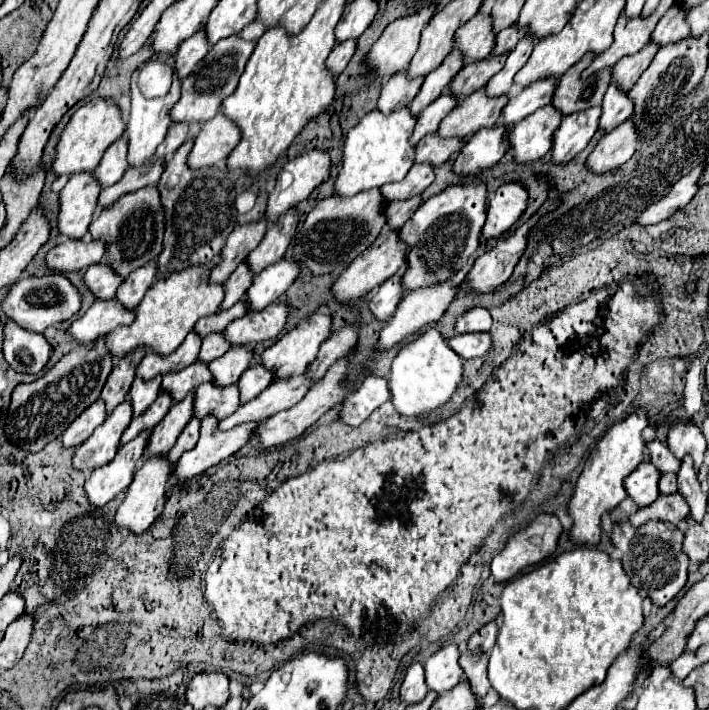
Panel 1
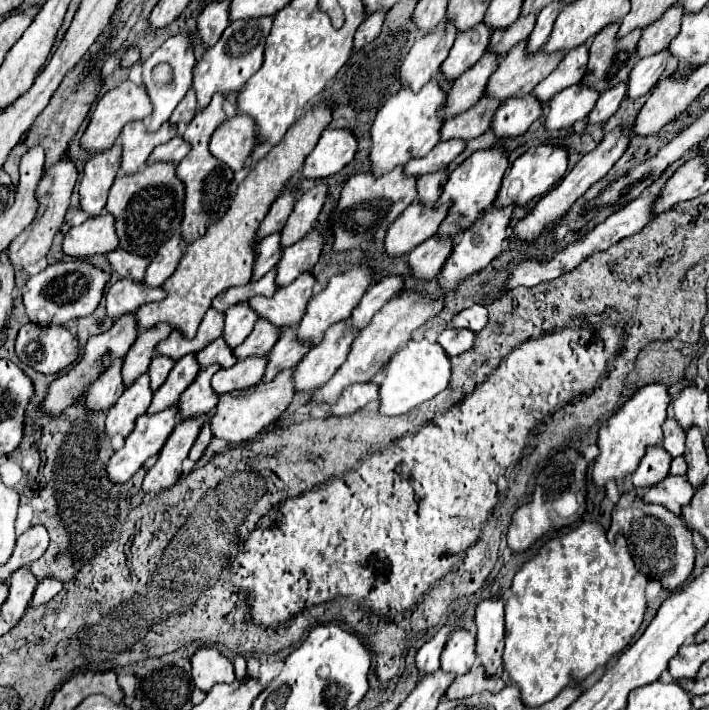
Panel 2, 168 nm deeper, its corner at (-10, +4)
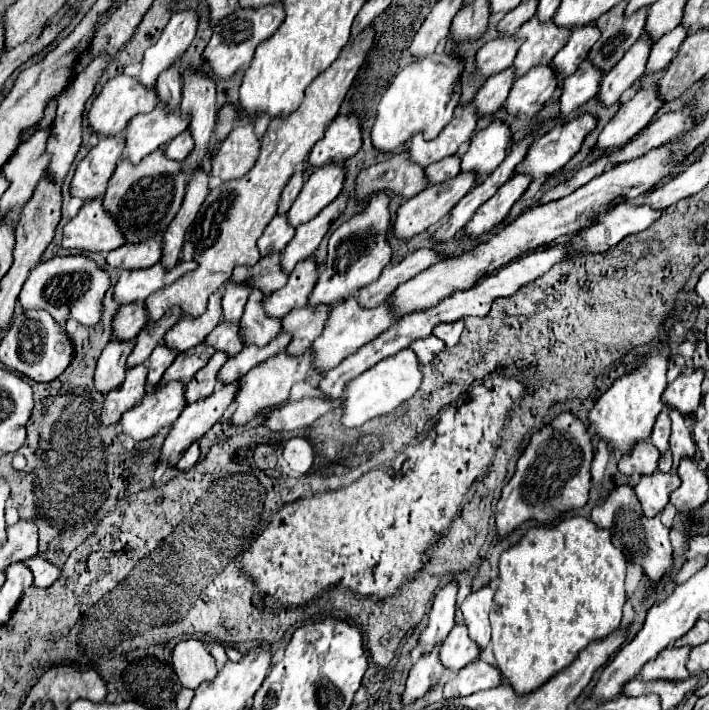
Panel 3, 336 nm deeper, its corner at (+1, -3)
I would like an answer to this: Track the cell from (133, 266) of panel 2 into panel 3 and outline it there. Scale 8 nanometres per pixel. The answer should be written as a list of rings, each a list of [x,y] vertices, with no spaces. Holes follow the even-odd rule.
[[[152,236],[152,240],[144,240],[144,244],[124,244],[108,252],[106,262],[108,266],[120,270],[148,268],[160,260],[160,244],[162,240],[156,236]]]

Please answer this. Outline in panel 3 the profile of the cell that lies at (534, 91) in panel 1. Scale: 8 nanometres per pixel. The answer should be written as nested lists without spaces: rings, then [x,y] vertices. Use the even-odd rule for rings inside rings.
[[[590,24],[588,28],[576,28],[576,32],[572,32],[570,40],[566,42],[566,46],[554,56],[552,68],[562,74],[562,78],[570,76],[572,72],[576,72],[578,64],[588,56],[592,44],[600,38],[600,30],[596,28],[596,24]]]

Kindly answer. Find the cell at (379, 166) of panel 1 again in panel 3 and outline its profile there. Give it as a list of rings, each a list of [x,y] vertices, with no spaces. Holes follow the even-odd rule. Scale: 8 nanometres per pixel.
[[[432,54],[424,58],[412,58],[412,62],[392,80],[382,102],[378,104],[376,122],[372,128],[372,142],[378,150],[390,152],[404,146],[414,134],[424,132],[424,138],[432,140],[452,120],[460,100],[458,80],[464,72],[462,58],[452,54]]]

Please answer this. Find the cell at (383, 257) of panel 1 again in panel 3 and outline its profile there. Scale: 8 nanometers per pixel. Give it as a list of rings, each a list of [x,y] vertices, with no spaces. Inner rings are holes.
[[[460,172],[452,180],[428,186],[398,208],[394,234],[398,238],[412,238],[420,232],[426,232],[444,220],[448,212],[460,202],[460,198],[464,198],[474,188],[474,184],[476,180],[472,180],[472,176]]]

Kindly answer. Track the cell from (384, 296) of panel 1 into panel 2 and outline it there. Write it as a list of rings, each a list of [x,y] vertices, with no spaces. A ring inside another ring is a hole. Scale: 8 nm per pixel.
[[[431,237],[427,241],[423,241],[423,245],[415,247],[409,255],[407,255],[407,265],[409,265],[409,275],[415,279],[415,281],[429,281],[433,279],[445,259],[449,257],[453,249],[453,239],[447,239],[447,241],[441,241],[437,237]]]

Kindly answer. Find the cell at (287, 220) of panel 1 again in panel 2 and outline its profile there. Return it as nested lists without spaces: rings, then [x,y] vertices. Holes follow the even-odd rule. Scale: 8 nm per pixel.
[[[317,185],[301,195],[301,199],[295,203],[285,227],[281,229],[281,249],[301,241],[311,231],[313,221],[317,219],[319,211],[323,207],[325,195],[327,195],[325,185]]]

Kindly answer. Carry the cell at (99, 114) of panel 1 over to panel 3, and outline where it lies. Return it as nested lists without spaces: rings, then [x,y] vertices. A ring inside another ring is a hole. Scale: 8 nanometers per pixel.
[[[120,74],[120,76],[110,78],[106,82],[102,94],[94,100],[92,110],[88,114],[90,126],[100,136],[114,136],[114,134],[120,134],[126,128],[130,118],[134,118],[136,114],[142,114],[142,112],[150,112],[156,104],[158,104],[156,88],[152,88],[152,92],[148,92],[148,88],[144,88],[140,84],[140,80],[136,80],[132,76],[126,76],[126,74]]]

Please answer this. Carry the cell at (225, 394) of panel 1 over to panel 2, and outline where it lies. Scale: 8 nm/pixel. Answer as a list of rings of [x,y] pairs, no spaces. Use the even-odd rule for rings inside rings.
[[[249,357],[245,361],[237,361],[229,369],[219,369],[211,379],[211,387],[217,395],[231,393],[237,389],[249,389],[251,385],[257,385],[261,381],[265,363],[265,357]]]

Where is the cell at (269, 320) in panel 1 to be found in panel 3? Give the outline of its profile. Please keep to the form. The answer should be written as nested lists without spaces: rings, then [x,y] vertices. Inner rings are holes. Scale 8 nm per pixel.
[[[306,258],[296,264],[284,288],[272,292],[264,300],[264,308],[268,316],[284,318],[290,310],[306,306],[308,296],[318,282],[318,262],[316,258]]]

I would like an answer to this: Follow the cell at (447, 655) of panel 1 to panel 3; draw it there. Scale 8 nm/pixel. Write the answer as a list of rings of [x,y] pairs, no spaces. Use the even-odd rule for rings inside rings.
[[[456,624],[440,648],[440,662],[444,664],[444,668],[458,672],[478,656],[480,648],[474,640],[470,640],[466,626]]]

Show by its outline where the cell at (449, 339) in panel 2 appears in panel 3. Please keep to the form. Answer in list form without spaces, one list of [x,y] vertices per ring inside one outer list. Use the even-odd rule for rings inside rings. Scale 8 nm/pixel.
[[[428,336],[428,338],[424,338],[424,340],[414,340],[414,342],[410,344],[410,348],[416,352],[416,358],[420,360],[420,364],[430,364],[432,358],[434,358],[440,350],[444,350],[446,346],[444,346],[436,336]]]

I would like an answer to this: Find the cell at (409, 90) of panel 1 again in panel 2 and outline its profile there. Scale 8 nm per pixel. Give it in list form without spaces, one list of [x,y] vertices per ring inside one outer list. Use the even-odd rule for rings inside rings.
[[[437,25],[433,33],[417,37],[415,45],[401,65],[401,85],[417,93],[427,81],[435,79],[441,63],[449,55],[455,35],[457,31],[451,25],[447,25],[445,29],[443,25]]]

